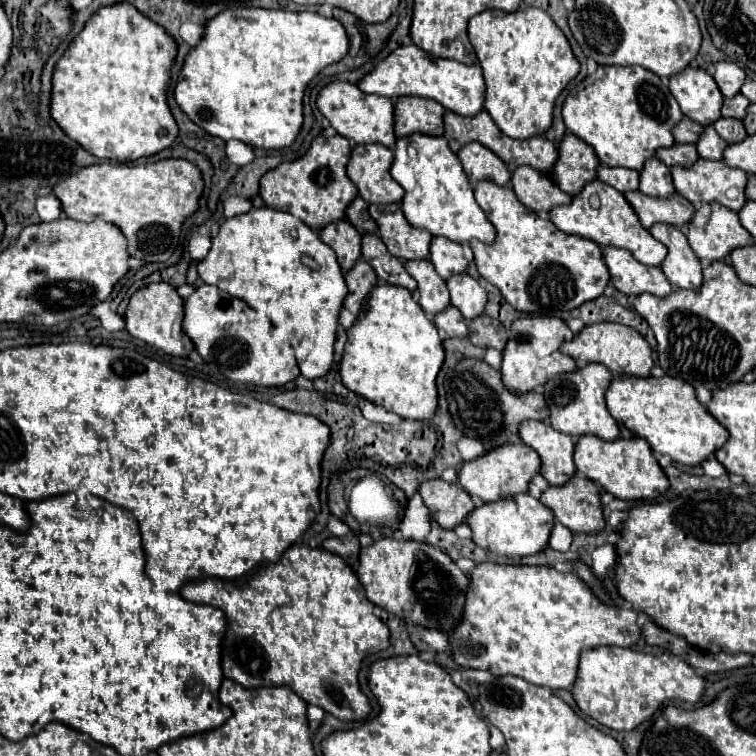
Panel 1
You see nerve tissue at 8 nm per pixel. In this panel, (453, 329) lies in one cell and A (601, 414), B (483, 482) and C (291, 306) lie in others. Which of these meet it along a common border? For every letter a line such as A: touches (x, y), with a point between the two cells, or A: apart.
A: apart
B: apart
C: apart

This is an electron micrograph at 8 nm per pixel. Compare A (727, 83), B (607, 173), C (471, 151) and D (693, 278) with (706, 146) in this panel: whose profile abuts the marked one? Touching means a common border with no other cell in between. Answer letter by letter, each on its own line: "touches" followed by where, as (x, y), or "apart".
A: apart
B: apart
C: apart
D: apart

